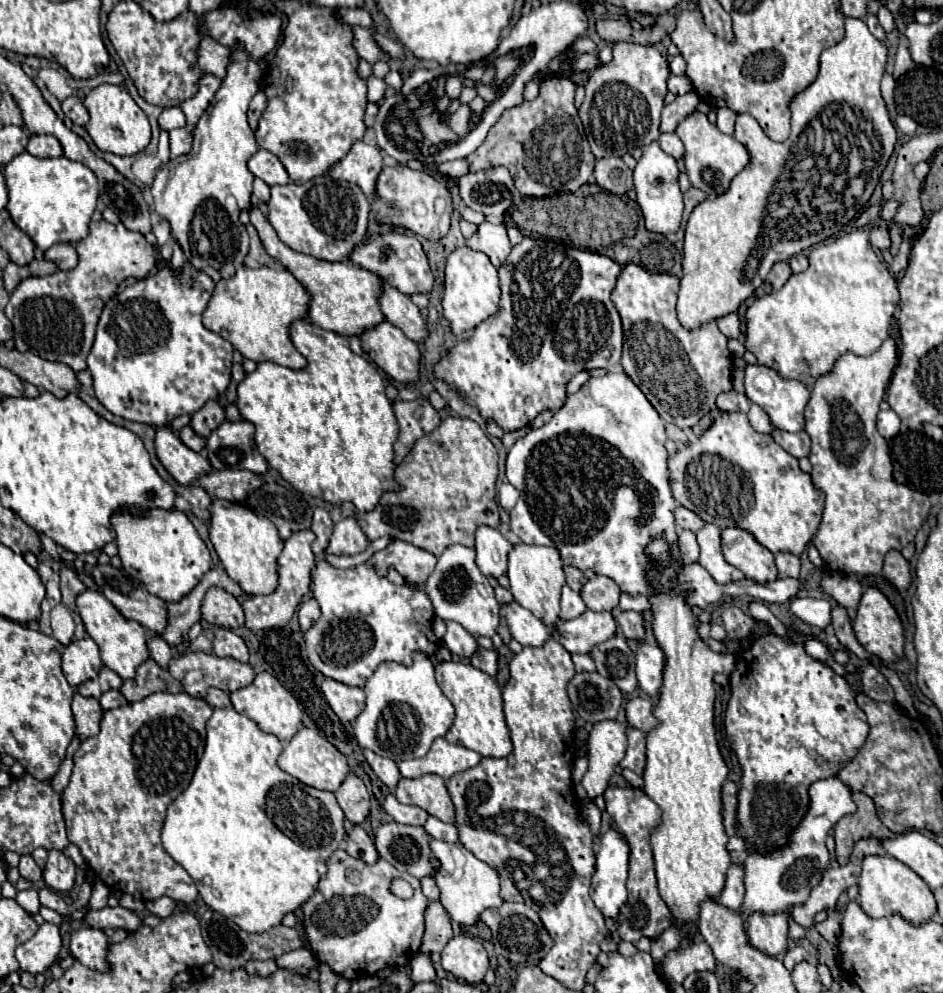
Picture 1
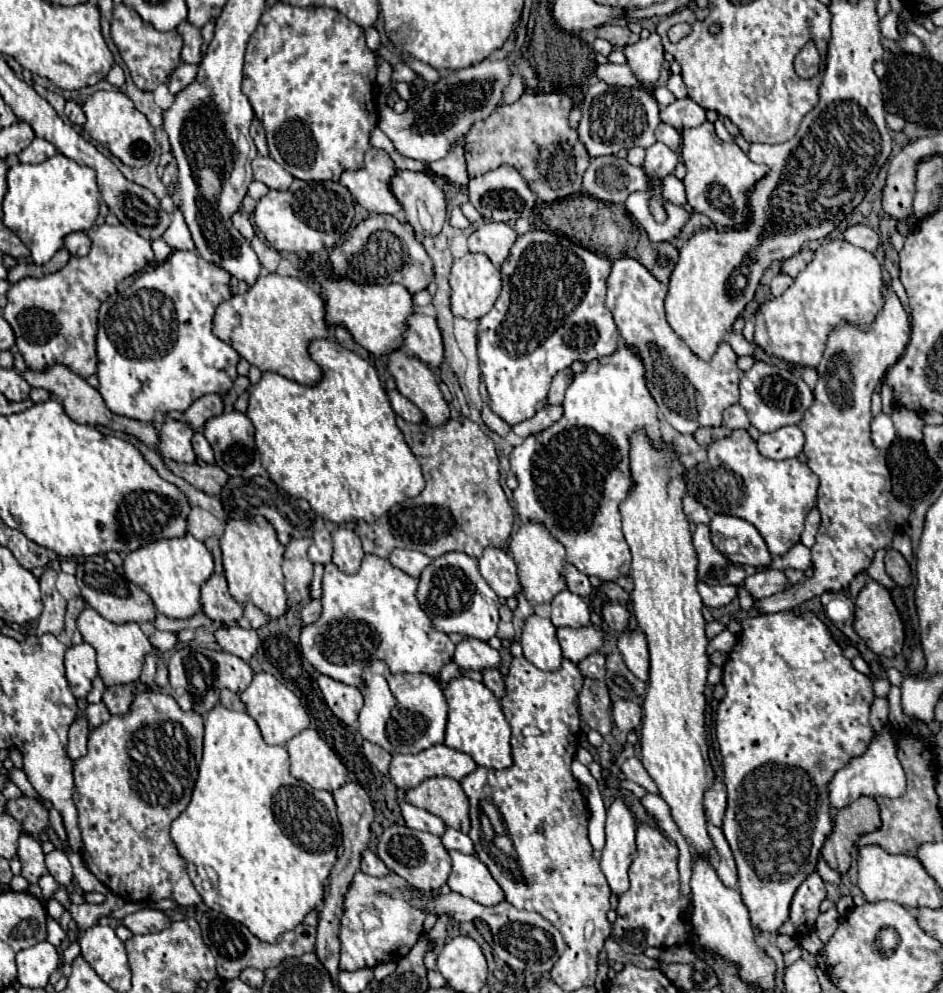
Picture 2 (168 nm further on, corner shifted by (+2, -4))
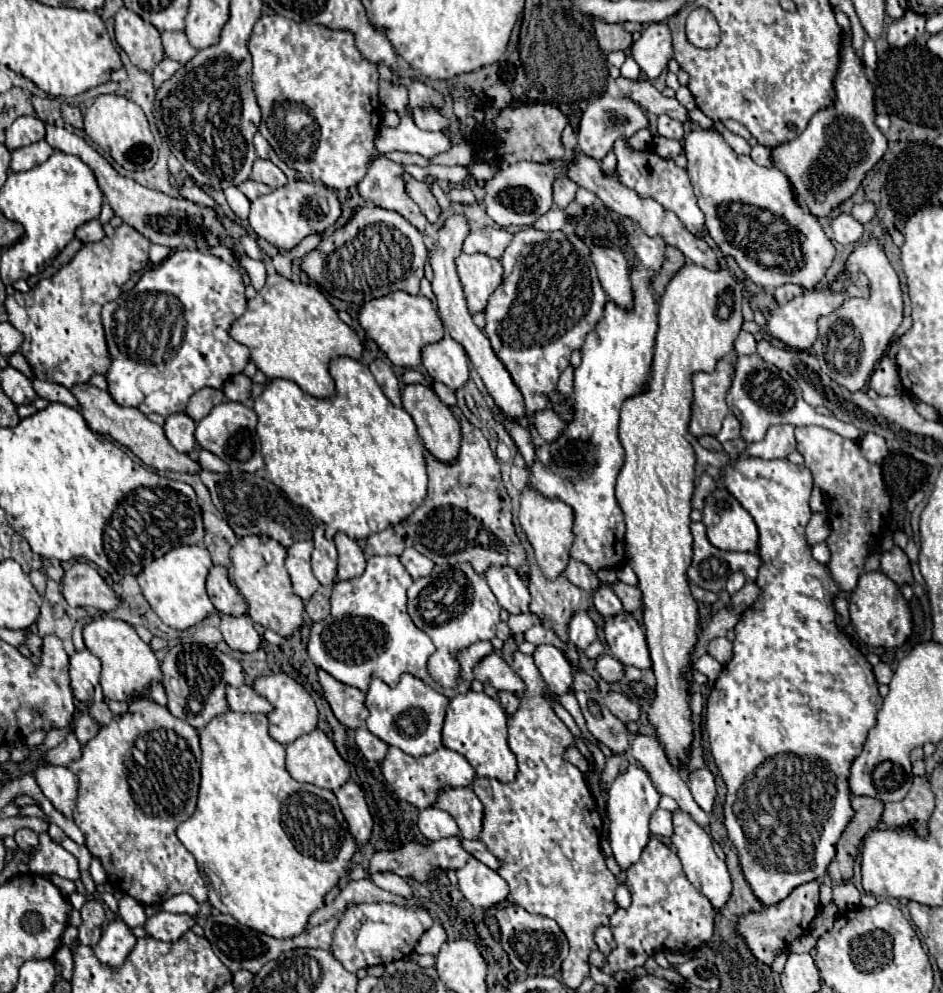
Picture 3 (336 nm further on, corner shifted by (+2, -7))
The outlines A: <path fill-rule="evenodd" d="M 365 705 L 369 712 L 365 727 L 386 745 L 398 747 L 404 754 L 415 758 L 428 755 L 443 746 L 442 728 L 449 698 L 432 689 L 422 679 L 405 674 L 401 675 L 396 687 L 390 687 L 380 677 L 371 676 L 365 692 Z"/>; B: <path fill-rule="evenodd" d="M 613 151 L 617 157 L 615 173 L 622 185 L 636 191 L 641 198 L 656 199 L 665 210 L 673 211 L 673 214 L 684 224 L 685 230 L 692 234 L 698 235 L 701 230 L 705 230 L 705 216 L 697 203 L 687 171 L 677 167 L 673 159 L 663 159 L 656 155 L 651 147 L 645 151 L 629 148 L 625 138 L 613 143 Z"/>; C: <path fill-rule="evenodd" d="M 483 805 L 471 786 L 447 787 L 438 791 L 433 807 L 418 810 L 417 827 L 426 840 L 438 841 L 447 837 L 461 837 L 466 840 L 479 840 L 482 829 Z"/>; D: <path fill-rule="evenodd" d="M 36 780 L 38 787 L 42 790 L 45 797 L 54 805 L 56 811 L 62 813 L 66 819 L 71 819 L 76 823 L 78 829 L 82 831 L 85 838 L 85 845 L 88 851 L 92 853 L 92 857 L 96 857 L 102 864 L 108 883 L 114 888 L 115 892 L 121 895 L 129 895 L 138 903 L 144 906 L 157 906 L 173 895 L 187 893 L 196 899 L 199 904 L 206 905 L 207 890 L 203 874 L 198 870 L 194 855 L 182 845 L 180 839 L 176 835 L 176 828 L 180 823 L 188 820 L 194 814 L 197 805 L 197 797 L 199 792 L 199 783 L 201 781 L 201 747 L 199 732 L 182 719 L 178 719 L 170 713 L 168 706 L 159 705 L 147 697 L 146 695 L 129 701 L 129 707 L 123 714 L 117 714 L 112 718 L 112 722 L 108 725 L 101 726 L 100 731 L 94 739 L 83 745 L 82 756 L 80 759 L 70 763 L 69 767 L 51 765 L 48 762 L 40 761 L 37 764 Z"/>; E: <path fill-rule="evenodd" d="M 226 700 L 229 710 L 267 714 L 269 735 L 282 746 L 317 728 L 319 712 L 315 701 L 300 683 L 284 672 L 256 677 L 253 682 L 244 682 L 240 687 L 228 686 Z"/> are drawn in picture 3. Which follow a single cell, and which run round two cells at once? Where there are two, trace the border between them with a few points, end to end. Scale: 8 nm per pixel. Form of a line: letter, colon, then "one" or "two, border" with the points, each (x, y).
A: one
B: one
C: two, border (433, 807), (444, 810), (453, 819), (459, 836)
D: two, border (69, 767), (69, 770), (78, 780), (76, 804), (72, 814), (73, 819)
E: two, border (251, 682), (251, 687), (271, 704), (271, 709), (266, 713)

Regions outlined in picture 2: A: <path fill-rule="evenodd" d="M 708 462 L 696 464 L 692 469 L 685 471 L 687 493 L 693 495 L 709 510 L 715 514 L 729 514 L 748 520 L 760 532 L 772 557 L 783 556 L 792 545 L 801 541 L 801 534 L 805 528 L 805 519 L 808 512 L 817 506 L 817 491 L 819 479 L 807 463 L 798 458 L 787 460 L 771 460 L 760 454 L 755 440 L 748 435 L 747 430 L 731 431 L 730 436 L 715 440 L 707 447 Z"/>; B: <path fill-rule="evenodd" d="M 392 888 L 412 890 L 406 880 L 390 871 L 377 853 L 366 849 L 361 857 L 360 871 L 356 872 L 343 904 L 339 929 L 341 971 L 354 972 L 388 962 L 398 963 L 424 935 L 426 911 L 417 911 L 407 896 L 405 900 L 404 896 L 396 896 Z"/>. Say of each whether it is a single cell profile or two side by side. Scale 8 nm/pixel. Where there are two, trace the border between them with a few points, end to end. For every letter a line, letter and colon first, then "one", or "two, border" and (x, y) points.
A: one
B: two, border (360, 871), (378, 877), (391, 872)

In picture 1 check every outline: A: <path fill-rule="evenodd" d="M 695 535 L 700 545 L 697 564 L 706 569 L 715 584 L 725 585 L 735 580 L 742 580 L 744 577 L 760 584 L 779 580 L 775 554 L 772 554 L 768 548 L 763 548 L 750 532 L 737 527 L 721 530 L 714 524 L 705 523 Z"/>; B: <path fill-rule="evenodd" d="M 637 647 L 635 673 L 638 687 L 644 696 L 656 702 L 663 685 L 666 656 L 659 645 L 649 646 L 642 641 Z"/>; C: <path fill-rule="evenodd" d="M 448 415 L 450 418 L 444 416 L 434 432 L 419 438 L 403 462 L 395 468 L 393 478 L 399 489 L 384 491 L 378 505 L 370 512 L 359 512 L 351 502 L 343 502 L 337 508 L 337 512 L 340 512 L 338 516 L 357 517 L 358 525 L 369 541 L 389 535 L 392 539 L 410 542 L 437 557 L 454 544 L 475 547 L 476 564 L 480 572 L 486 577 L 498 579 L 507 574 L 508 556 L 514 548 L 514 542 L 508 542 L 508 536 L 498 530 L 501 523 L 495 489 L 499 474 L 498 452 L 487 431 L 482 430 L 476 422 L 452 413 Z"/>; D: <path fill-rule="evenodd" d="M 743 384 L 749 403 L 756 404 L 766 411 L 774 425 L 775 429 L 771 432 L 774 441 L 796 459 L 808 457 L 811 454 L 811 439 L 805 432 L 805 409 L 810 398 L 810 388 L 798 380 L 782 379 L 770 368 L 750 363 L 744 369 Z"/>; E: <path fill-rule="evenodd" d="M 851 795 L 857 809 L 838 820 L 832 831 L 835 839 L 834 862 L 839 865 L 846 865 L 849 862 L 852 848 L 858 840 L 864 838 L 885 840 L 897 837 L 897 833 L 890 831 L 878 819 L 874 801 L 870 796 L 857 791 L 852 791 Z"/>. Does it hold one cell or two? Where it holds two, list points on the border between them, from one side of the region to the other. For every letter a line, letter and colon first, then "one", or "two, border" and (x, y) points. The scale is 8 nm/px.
A: two, border (721, 530), (720, 547), (723, 557), (737, 567), (745, 576)
B: one
C: two, border (497, 529), (490, 525), (482, 524), (474, 533), (475, 546)
D: two, border (775, 429), (786, 429), (793, 432), (804, 430)
E: one

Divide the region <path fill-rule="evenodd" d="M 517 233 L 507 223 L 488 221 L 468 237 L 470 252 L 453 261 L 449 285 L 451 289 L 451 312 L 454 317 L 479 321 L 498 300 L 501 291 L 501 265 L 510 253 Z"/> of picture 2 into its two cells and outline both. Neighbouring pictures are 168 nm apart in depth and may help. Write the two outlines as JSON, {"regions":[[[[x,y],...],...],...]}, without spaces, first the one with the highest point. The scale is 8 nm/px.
{"regions":[[[[488,221],[468,237],[470,252],[488,256],[492,264],[501,267],[510,253],[517,233],[507,223]]],[[[468,252],[468,254],[453,261],[449,285],[451,289],[451,312],[454,317],[479,321],[484,314],[493,308],[500,296],[501,267],[494,266],[486,254]]]]}

